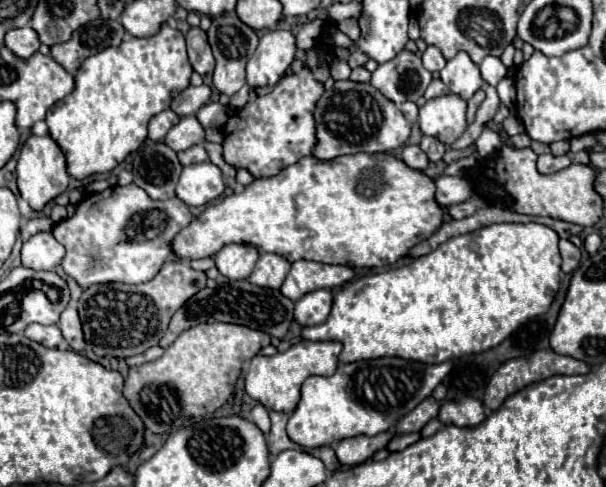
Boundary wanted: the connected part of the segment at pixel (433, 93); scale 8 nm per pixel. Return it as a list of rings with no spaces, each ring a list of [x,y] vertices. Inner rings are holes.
[[[433,79],[431,85],[425,91],[425,99],[433,99],[433,97],[441,97],[441,95],[449,95],[449,87],[445,87],[445,83],[441,83],[441,79]]]

